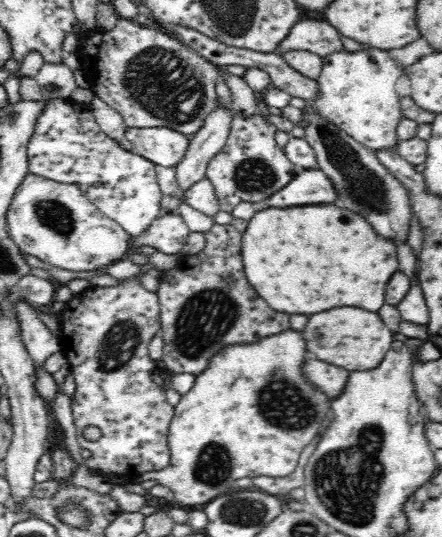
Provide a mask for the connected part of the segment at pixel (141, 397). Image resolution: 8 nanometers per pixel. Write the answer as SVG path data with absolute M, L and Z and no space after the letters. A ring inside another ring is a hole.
M138 278L120 280L124 283L117 286L92 286L75 295L67 304L56 308L61 324L58 336L60 351L66 357L68 368L76 383L76 390L71 399L76 438L83 449L92 453L84 463L86 467L96 469L97 473L104 477L121 475L128 481L134 481L142 473L158 471L168 465L168 433L175 408L166 401L166 382L155 361L150 358L148 350L150 341L160 336L160 303L157 293L146 291L138 282ZM88 426L100 429L102 438L97 441L86 440L83 431Z

